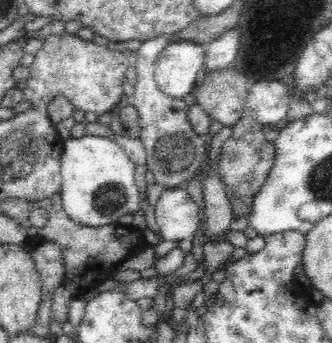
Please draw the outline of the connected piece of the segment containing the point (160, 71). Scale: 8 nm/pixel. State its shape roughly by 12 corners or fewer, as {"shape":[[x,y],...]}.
{"shape":[[170,42],[155,65],[159,90],[192,94],[205,46]]}

